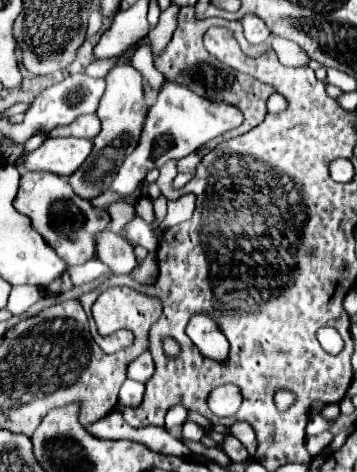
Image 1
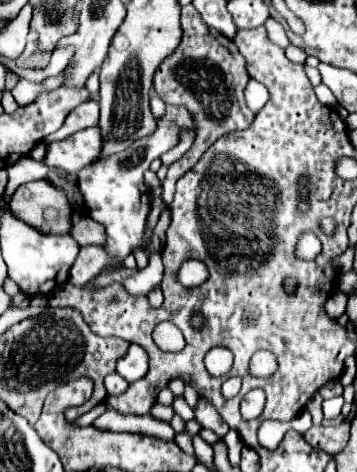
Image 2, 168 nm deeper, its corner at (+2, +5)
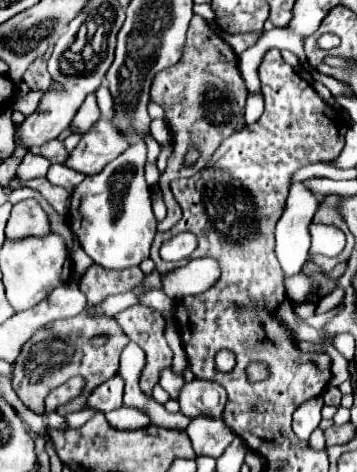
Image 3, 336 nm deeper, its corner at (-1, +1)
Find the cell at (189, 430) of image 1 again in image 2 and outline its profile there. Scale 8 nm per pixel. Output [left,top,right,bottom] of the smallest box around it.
[173,397,195,421]

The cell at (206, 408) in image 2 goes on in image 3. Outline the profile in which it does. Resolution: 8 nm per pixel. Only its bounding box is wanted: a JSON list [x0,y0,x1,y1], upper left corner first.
[178,379,226,419]

